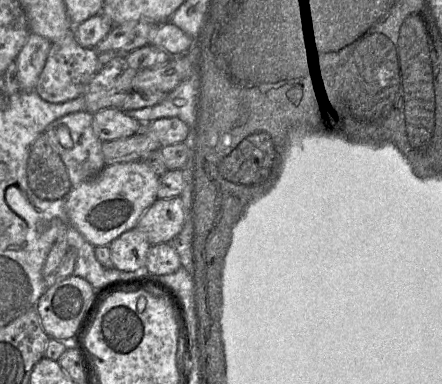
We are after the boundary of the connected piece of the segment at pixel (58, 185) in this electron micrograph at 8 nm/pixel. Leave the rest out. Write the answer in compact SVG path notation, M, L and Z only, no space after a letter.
M45 134L30 146L26 174L30 189L43 200L65 198L72 188L67 168Z

